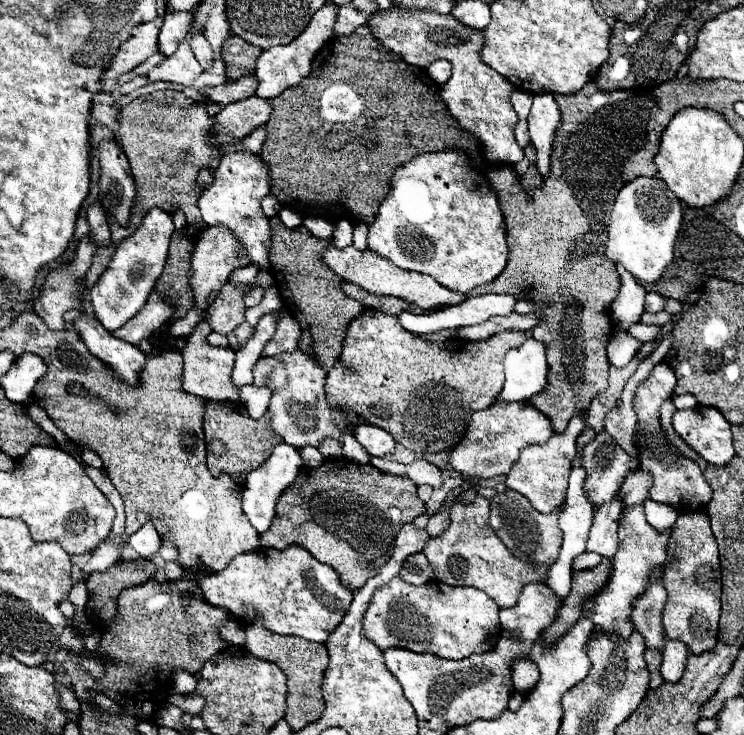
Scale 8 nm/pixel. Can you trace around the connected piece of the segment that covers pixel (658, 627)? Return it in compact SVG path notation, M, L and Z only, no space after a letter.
M662 570L656 572L656 580L648 584L648 592L636 600L636 612L632 620L636 620L638 632L644 636L648 650L664 650L664 628L662 628L662 608L664 608L666 592L662 586Z

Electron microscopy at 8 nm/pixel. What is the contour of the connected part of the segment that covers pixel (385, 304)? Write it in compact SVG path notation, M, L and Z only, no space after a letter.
M342 282L342 292L346 292L346 296L352 296L360 304L364 304L366 308L374 308L374 310L380 310L380 312L386 312L386 314L398 316L404 310L412 310L414 314L420 314L420 308L408 304L406 300L400 300L400 298L394 298L394 296L390 296L390 298L388 296L372 296L372 294L364 292L362 288L356 288L356 284Z

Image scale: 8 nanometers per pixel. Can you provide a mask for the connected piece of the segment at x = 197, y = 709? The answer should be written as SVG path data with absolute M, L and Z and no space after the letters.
M172 694L170 696L170 702L180 706L184 712L192 714L192 716L198 716L204 708L204 698L198 698L198 696L184 696L184 694Z

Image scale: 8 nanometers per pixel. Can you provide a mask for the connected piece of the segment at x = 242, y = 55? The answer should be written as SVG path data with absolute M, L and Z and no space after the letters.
M228 36L226 42L222 44L222 60L226 64L226 76L230 80L238 80L246 74L252 74L260 52L262 52L260 48L252 48L252 44L240 40L238 36Z

